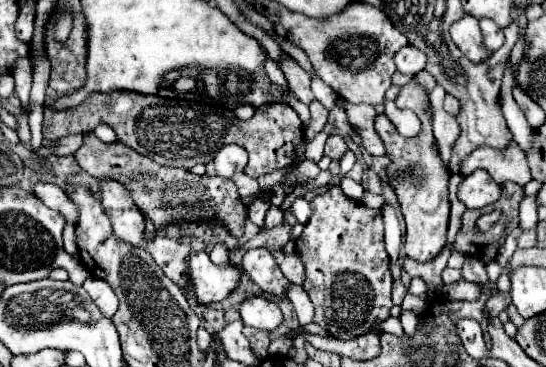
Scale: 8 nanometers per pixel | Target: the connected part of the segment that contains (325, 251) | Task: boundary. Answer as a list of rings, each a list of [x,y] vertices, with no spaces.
[[[339,186],[329,188],[325,194],[319,194],[313,202],[313,216],[307,222],[303,236],[297,240],[297,254],[305,264],[305,292],[309,294],[315,306],[313,322],[327,330],[339,340],[351,340],[373,330],[373,326],[385,322],[391,310],[391,272],[389,272],[389,254],[383,244],[383,216],[379,210],[371,210],[361,202],[347,198]]]

